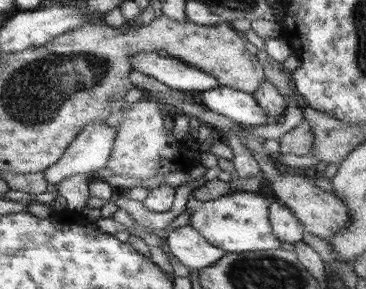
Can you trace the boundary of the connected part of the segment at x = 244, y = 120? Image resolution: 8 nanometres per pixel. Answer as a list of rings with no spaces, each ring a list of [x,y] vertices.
[[[226,86],[201,92],[201,104],[239,125],[271,125],[271,118],[255,95]]]

